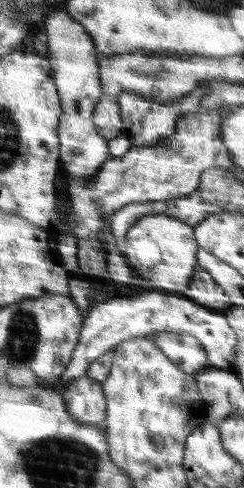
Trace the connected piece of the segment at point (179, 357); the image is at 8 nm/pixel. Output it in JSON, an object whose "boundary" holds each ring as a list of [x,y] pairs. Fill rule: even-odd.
{"boundary":[[[187,332],[150,333],[148,336],[180,370],[198,374],[210,367],[202,343]]]}

